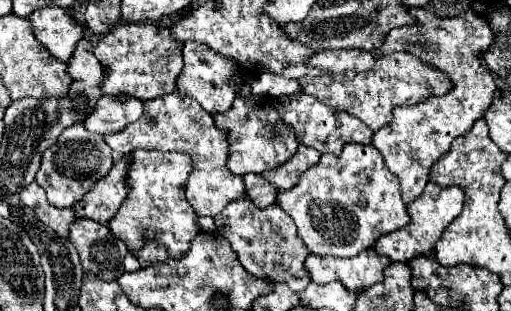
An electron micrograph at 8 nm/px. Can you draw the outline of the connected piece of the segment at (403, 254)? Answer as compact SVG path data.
M429 182L425 186L423 194L409 206L411 206L409 208L411 222L405 228L397 230L397 232L389 232L389 236L381 236L381 240L377 240L377 244L373 246L373 250L379 256L387 256L389 260L411 260L413 256L433 252L435 242L441 238L441 232L447 228L449 222L453 222L461 214L463 190L457 188L457 186L443 188L443 186L437 186L437 184Z

